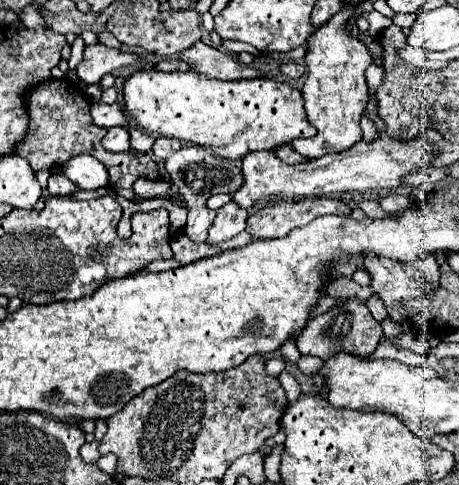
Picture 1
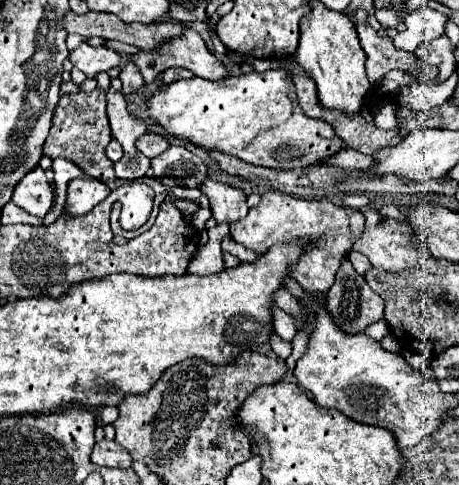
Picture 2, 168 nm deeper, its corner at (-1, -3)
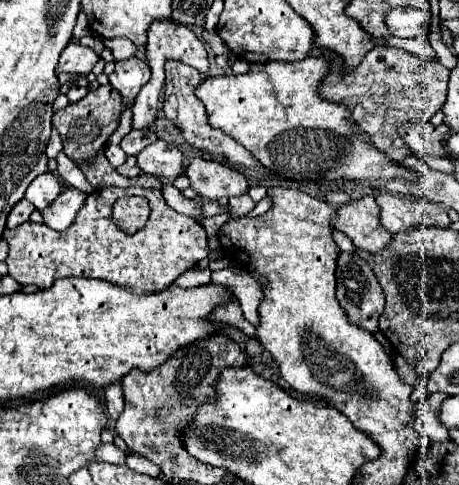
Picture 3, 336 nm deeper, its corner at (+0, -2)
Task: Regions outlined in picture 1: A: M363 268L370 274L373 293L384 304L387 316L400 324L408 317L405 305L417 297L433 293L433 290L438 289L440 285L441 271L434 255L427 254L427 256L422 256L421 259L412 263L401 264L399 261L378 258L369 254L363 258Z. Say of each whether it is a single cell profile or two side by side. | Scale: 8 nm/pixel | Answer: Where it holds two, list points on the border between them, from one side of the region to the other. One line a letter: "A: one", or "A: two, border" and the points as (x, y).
A: one

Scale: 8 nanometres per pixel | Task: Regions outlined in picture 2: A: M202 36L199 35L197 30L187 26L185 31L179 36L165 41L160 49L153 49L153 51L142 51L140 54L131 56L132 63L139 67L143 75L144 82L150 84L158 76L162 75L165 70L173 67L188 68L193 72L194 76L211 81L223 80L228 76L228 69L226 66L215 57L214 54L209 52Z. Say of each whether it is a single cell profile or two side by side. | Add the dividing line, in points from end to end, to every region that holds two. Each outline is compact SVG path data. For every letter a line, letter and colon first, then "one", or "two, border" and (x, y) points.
A: one

